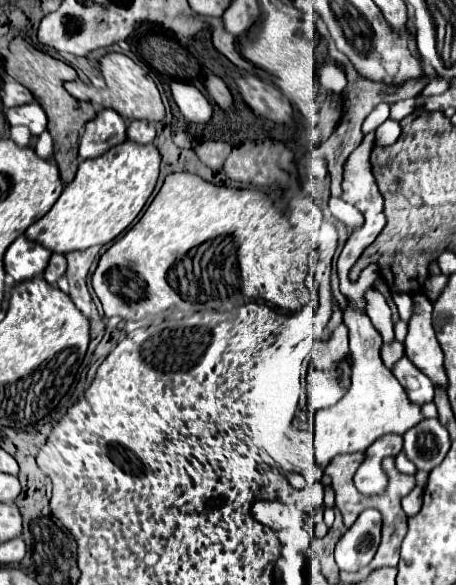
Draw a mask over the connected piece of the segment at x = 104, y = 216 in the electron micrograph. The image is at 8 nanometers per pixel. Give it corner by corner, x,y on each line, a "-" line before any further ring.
124,141
96,159
78,165
76,179
64,187
54,207
28,227
26,237
54,253
70,253
92,245
106,245
118,237
142,211
160,175
160,151
148,145

